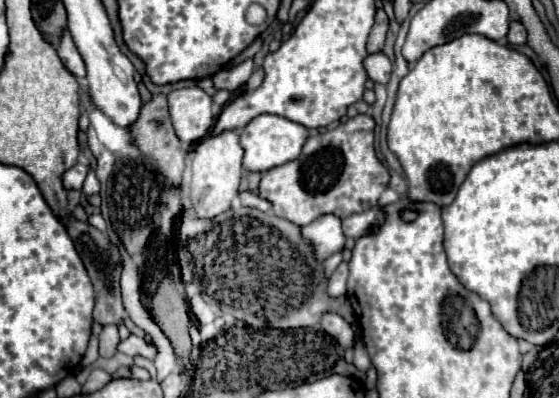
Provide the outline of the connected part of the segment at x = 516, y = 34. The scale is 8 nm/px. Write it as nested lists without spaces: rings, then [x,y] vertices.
[[[511,21],[509,25],[509,33],[507,33],[507,39],[511,45],[523,45],[527,41],[527,33],[525,33],[525,27],[519,23],[519,21]]]

